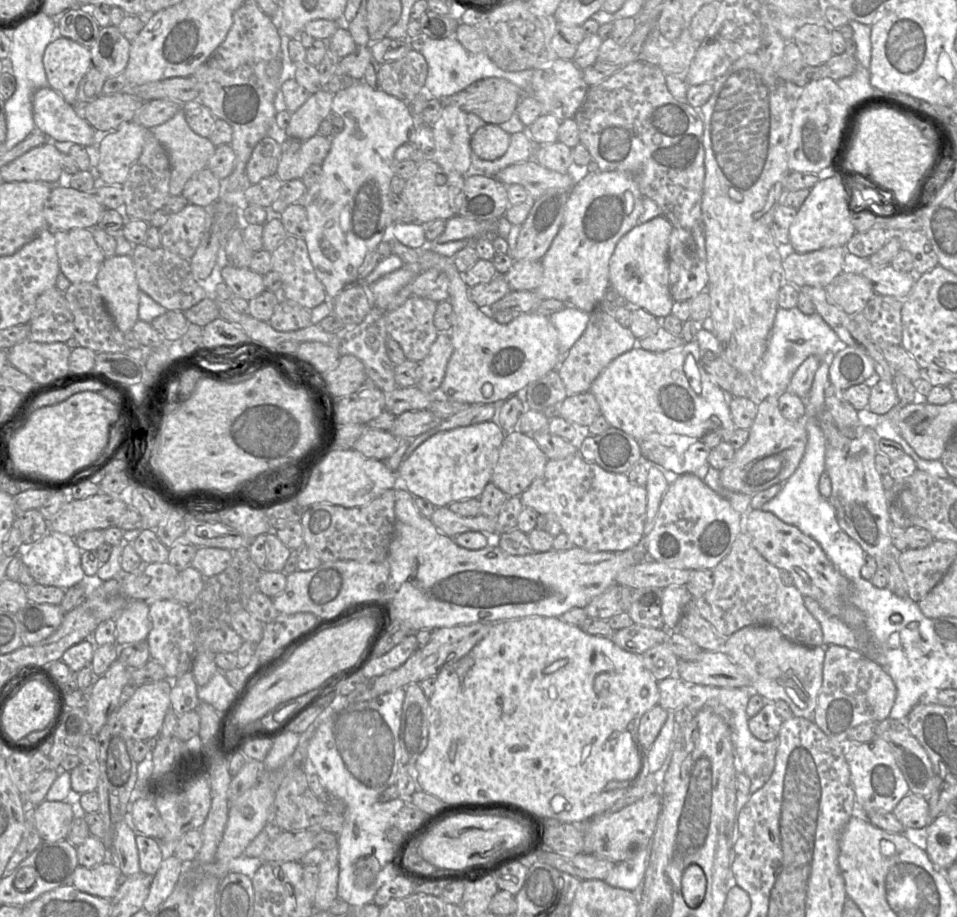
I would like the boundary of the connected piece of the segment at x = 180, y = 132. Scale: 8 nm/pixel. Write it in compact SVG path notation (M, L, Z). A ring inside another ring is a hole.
M179 110L167 122L155 126L151 131L165 148L170 164L171 178L169 184L169 193L171 196L181 195L185 184L197 172L207 167L208 161L213 156L216 147L208 138L201 137L193 132L189 127L185 115L182 110Z

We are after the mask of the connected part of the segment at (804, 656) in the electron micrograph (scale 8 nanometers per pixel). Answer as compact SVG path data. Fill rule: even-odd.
M749 625L734 632L724 640L722 651L736 663L749 678L749 686L763 698L776 701L782 699L788 703L793 715L813 720L818 695L823 683L824 646L805 646L786 638L776 628L765 625Z

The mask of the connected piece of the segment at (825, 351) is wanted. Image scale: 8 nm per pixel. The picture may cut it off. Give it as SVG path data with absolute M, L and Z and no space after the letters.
M797 307L777 310L768 346L761 362L753 372L753 399L756 405L769 396L780 396L788 391L791 378L797 368L809 356L830 357L841 342L834 330L816 312L806 315Z

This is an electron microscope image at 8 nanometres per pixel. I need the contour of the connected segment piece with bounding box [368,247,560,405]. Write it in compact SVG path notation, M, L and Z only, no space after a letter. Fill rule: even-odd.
M428 248L419 252L419 259L412 264L404 264L401 268L390 272L368 286L368 292L375 307L387 311L393 297L406 285L424 271L436 268L443 271L449 280L448 301L453 309L453 324L449 331L452 340L453 353L447 364L445 376L440 386L448 400L470 405L495 403L505 401L515 395L528 384L542 378L552 370L557 370L560 364L560 350L557 330L549 317L535 313L522 313L514 317L508 324L497 323L489 311L480 309L469 297L469 287L463 280L463 274L457 269L453 258L438 254Z

